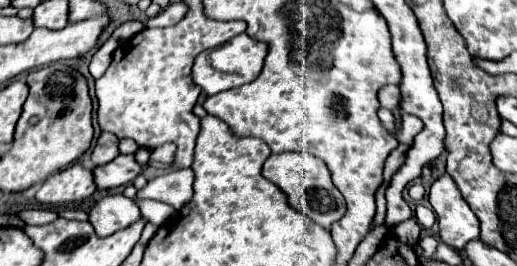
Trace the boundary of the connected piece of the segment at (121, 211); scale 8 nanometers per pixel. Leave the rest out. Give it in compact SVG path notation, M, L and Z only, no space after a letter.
M106 195L90 209L90 223L98 237L108 237L120 229L130 227L140 219L140 209L134 199L124 195Z

